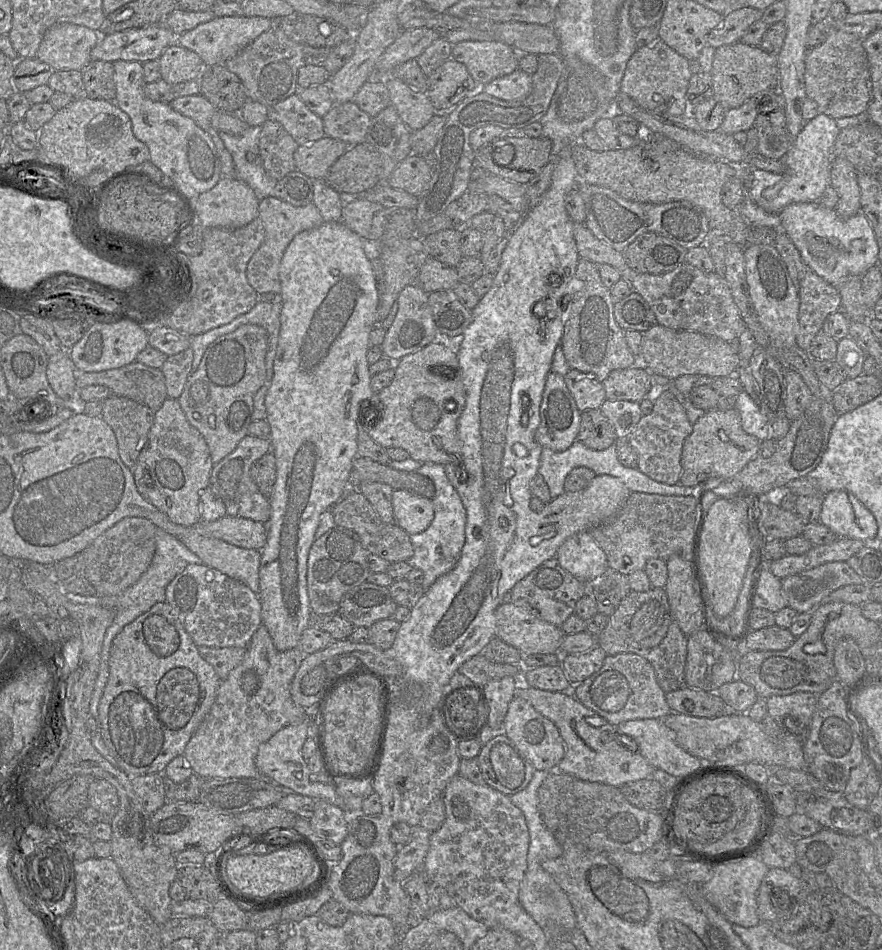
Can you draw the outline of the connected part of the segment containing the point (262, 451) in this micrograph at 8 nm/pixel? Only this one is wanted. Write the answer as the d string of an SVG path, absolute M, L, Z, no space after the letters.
M246 435L232 453L213 465L209 487L223 500L228 516L243 517L261 523L269 521L271 514L270 503L253 481L251 467L270 451L271 442L269 440Z

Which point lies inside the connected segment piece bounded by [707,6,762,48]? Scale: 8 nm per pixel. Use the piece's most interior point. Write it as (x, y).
(734, 25)

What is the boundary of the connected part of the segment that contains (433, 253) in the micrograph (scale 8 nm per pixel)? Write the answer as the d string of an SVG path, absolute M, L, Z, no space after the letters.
M454 227L425 236L422 240L429 257L456 267L463 259L460 237L460 227Z

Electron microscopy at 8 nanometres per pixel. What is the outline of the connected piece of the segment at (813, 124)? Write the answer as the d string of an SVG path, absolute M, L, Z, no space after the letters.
M824 113L805 121L791 148L780 160L785 168L782 174L758 168L752 170L749 189L751 200L765 211L778 214L792 203L817 202L830 184L832 148L839 132L835 119Z

